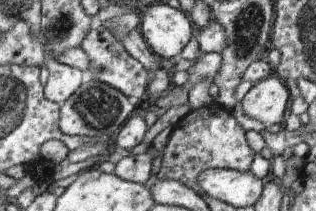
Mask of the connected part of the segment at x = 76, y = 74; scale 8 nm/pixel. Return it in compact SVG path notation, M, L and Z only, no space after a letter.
M50 59L46 68L49 76L44 85L45 98L60 106L81 86L81 70Z

